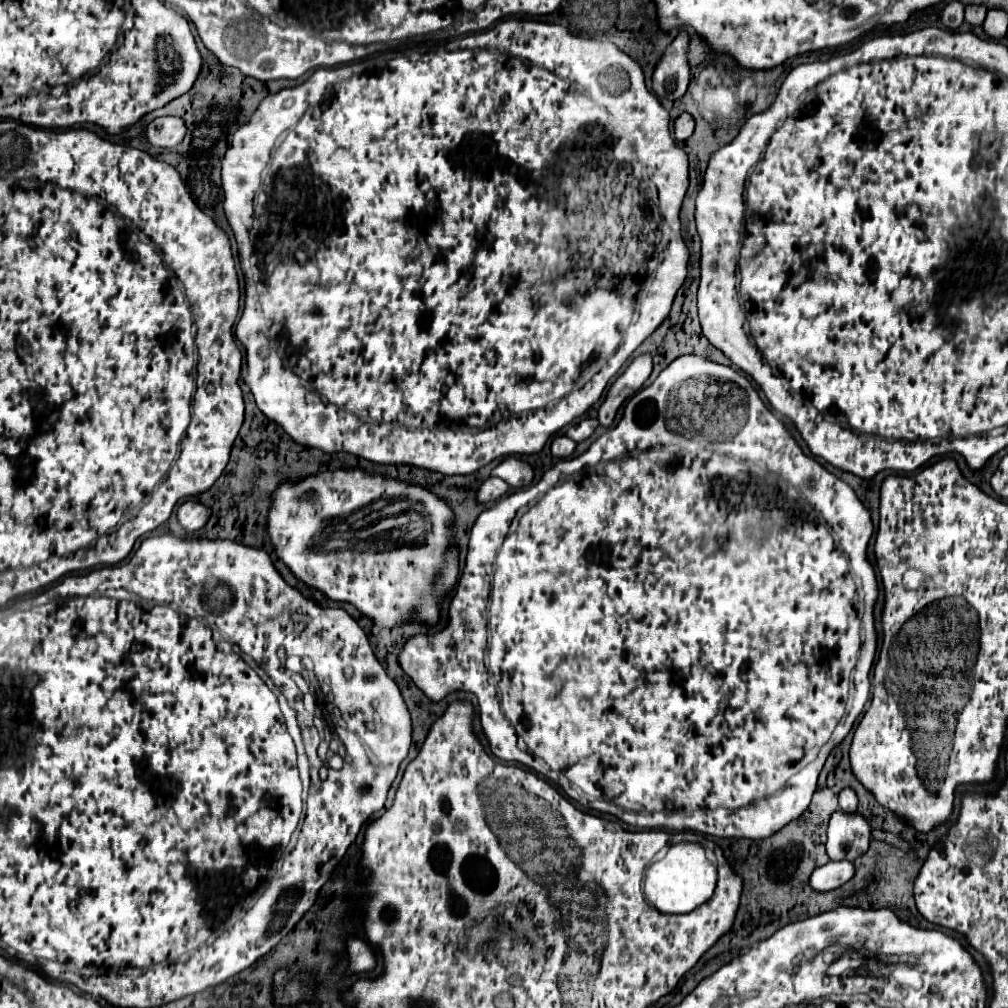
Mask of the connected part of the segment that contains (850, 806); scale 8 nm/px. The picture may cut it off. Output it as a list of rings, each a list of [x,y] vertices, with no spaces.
[[[852,788],[842,790],[840,792],[840,810],[844,810],[844,812],[856,812],[856,808],[858,808],[858,798],[856,798],[854,790]]]

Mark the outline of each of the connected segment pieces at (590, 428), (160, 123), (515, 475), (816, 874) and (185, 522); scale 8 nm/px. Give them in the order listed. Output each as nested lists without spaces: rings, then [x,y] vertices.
[[[582,418],[582,420],[576,422],[574,426],[570,426],[566,434],[568,434],[574,442],[582,442],[582,440],[586,440],[586,438],[596,430],[596,426],[598,426],[598,420],[594,420],[594,418]]]
[[[176,116],[156,118],[146,128],[146,140],[152,146],[160,146],[160,148],[176,146],[184,138],[184,134],[186,134],[186,126],[182,118],[176,118]]]
[[[506,458],[502,460],[494,470],[492,470],[492,476],[498,476],[502,478],[504,482],[508,482],[510,488],[528,488],[534,480],[534,470],[528,462],[520,460],[520,458]]]
[[[848,860],[840,862],[828,862],[820,868],[816,868],[810,876],[810,888],[814,892],[828,892],[842,884],[846,884],[854,876],[854,864]]]
[[[186,500],[178,508],[178,522],[188,532],[200,530],[206,524],[208,516],[210,516],[210,510],[206,506],[202,506],[200,502],[194,502],[194,500]]]

